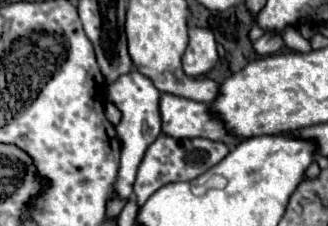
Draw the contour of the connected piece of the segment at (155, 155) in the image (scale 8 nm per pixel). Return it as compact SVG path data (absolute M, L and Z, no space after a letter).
M160 134L152 146L146 150L144 160L138 168L138 176L136 176L136 184L134 184L134 198L138 208L144 206L144 202L162 186L170 184L170 182L182 182L182 180L194 180L200 174L204 174L206 170L210 170L212 166L216 166L222 158L226 158L226 154L230 152L230 148L224 142L214 142L208 138L170 138L166 134Z

